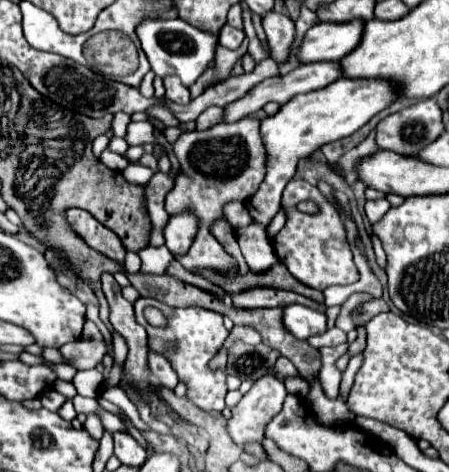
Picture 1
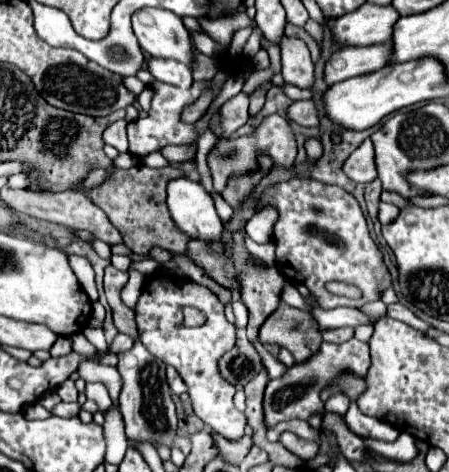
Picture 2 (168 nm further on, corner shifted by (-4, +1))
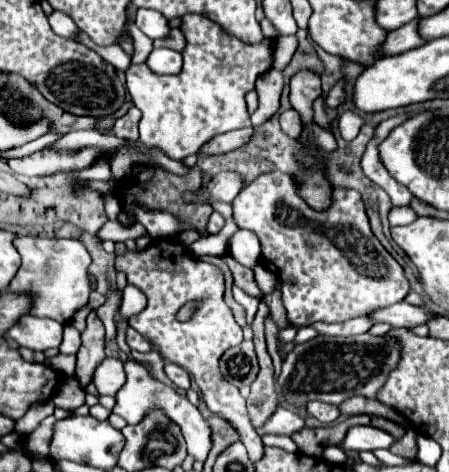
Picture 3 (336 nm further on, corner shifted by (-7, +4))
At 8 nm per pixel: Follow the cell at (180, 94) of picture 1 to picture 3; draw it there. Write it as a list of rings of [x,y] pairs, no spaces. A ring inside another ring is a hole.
[[[168,47],[152,49],[146,65],[158,75],[176,75],[182,69],[182,53],[172,51]]]

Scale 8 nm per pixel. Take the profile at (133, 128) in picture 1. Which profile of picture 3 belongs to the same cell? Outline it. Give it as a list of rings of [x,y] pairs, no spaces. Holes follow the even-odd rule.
[[[184,15],[182,31],[186,35],[186,49],[182,51],[184,67],[178,75],[156,75],[144,63],[130,65],[126,71],[126,89],[142,111],[138,141],[164,149],[172,159],[194,155],[214,135],[248,127],[244,95],[272,67],[274,53],[270,39],[258,45],[242,43],[202,15]]]

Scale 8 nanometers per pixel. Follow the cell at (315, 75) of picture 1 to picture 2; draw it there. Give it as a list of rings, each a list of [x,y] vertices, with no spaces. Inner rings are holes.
[[[373,44],[373,46],[345,46],[333,52],[331,60],[325,66],[325,82],[331,86],[353,76],[375,72],[389,64],[391,44]]]

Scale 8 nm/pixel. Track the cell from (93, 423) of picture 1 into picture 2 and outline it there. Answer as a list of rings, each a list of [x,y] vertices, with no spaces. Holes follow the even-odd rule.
[[[89,382],[89,384],[87,384],[85,394],[87,394],[87,398],[89,398],[89,400],[95,400],[95,402],[99,404],[99,408],[101,408],[101,410],[107,410],[107,408],[109,408],[109,404],[111,404],[109,392],[107,392],[105,384],[101,384],[101,382]]]

